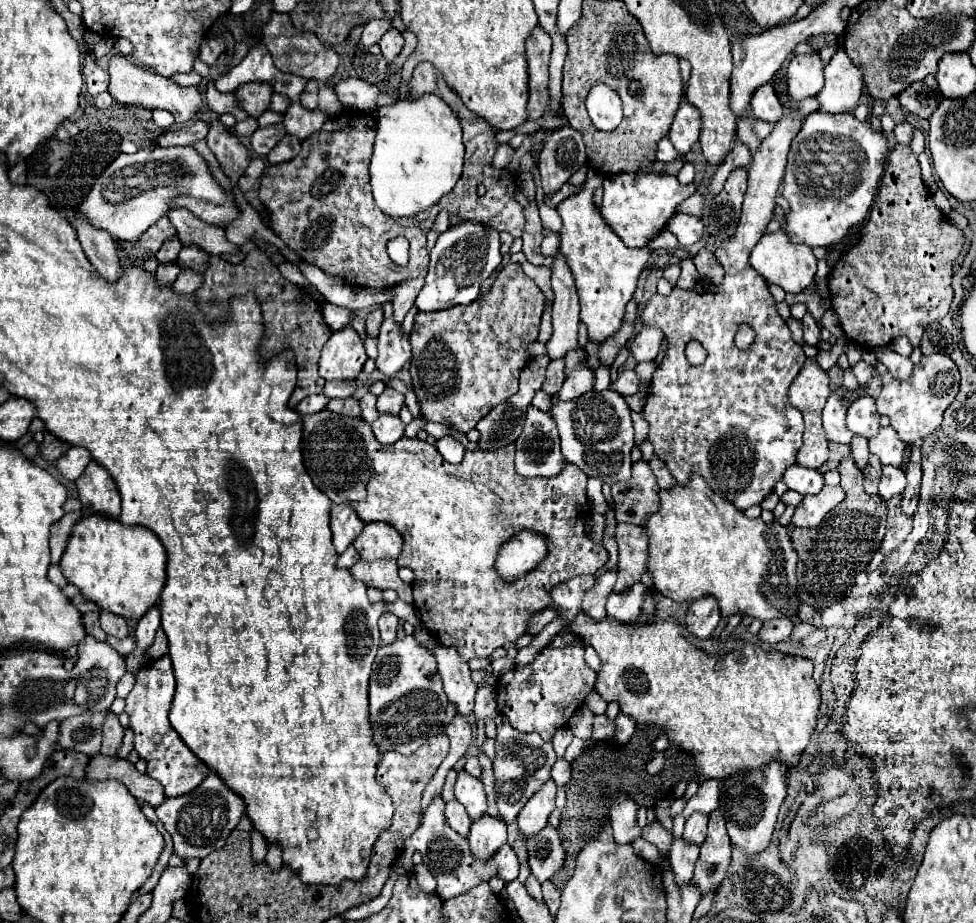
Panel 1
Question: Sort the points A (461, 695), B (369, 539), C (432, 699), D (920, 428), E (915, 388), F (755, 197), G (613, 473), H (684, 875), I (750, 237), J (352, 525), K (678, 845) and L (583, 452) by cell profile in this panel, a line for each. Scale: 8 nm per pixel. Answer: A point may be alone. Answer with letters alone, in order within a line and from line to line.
A
B
C
D E
F I
G L
H K
J

